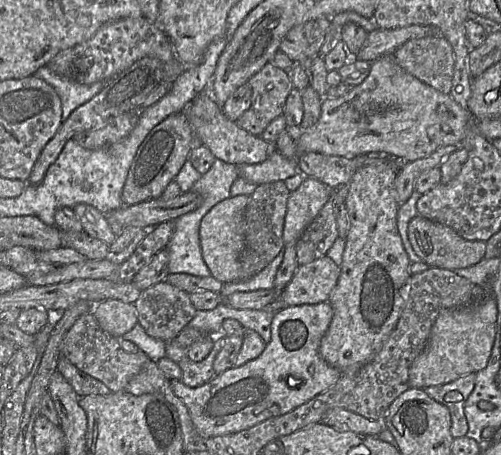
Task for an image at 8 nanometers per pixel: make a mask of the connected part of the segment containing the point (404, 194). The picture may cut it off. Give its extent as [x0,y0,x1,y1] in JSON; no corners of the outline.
[395,140,463,204]

